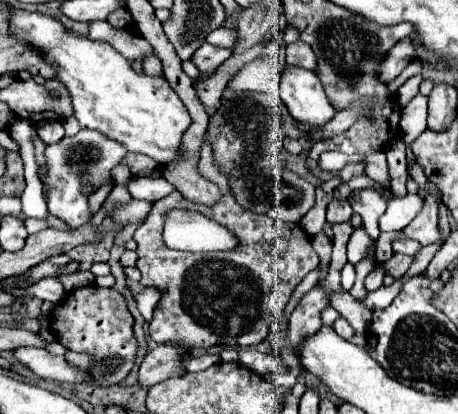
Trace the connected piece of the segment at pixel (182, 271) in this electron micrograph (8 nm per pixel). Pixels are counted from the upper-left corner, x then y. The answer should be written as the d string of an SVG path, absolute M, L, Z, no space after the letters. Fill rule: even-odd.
M171 192L169 196L157 200L153 204L151 214L147 220L135 230L135 242L137 242L137 268L141 272L139 284L143 288L155 288L159 290L161 298L153 310L153 320L149 322L149 336L153 340L169 340L169 342L179 342L183 350L187 348L209 348L213 344L225 344L225 346L253 346L263 342L263 338L269 334L271 318L267 312L267 302L271 292L275 290L275 296L283 304L289 302L295 286L305 278L307 272L311 272L319 264L319 256L313 250L311 242L261 242L263 234L305 234L299 226L293 224L293 230L275 218L267 218L267 214L255 214L251 210L243 210L243 206L237 206L235 198L231 194L225 194L219 204L215 206L203 206L203 204L193 204L185 200L179 192ZM169 210L195 210L201 212L203 216L217 220L221 226L229 226L229 230L239 238L237 250L227 250L227 252L211 252L211 254L191 254L191 252L177 252L165 246L161 240L163 234L163 222L165 214Z

